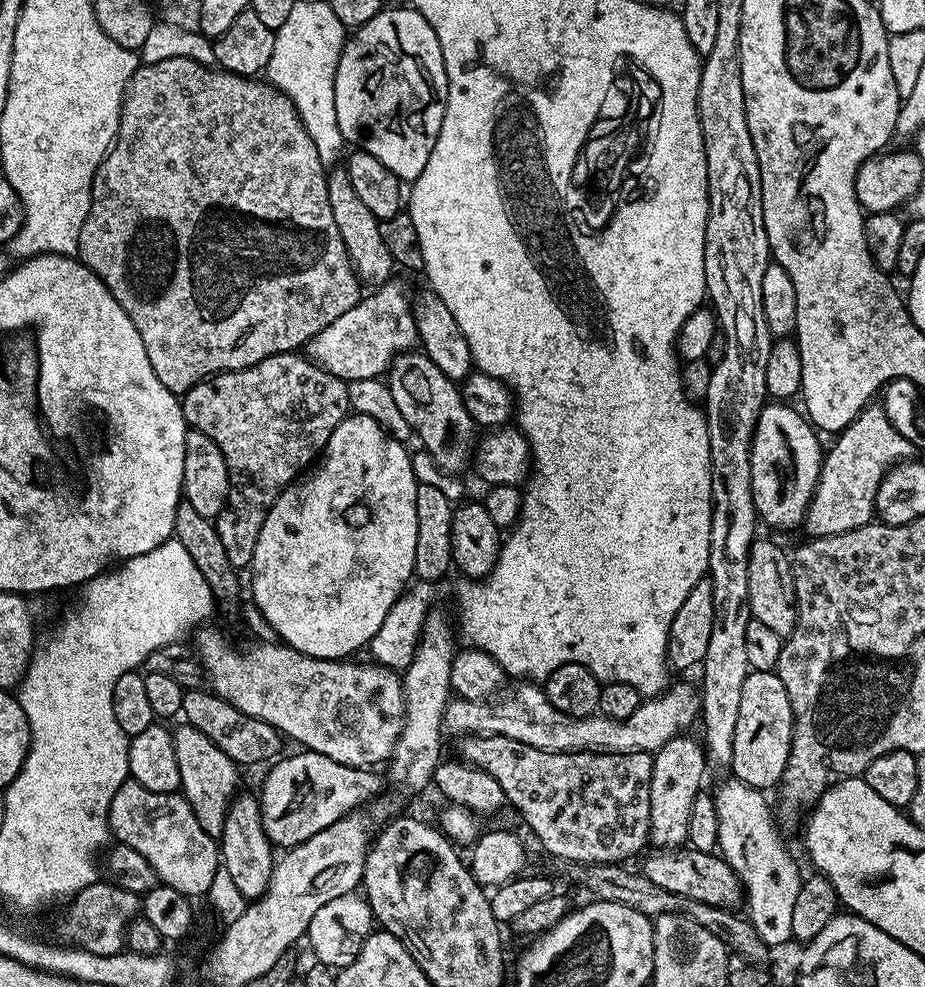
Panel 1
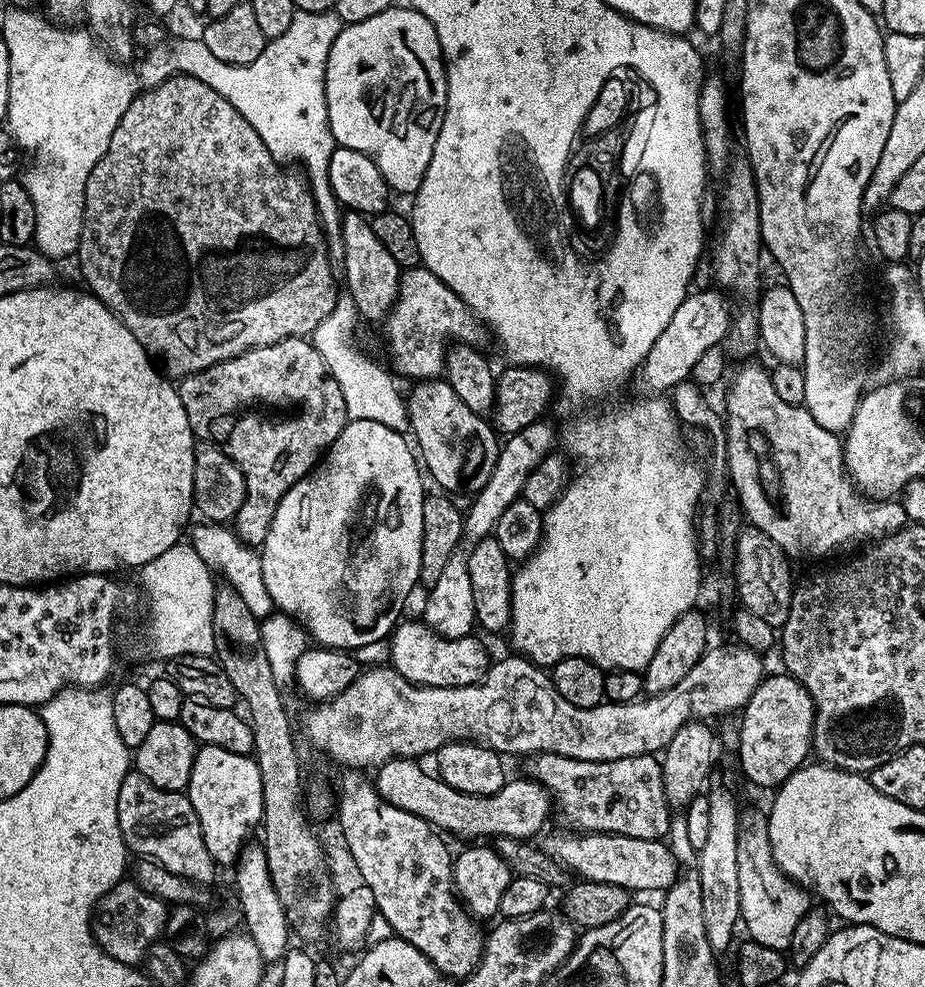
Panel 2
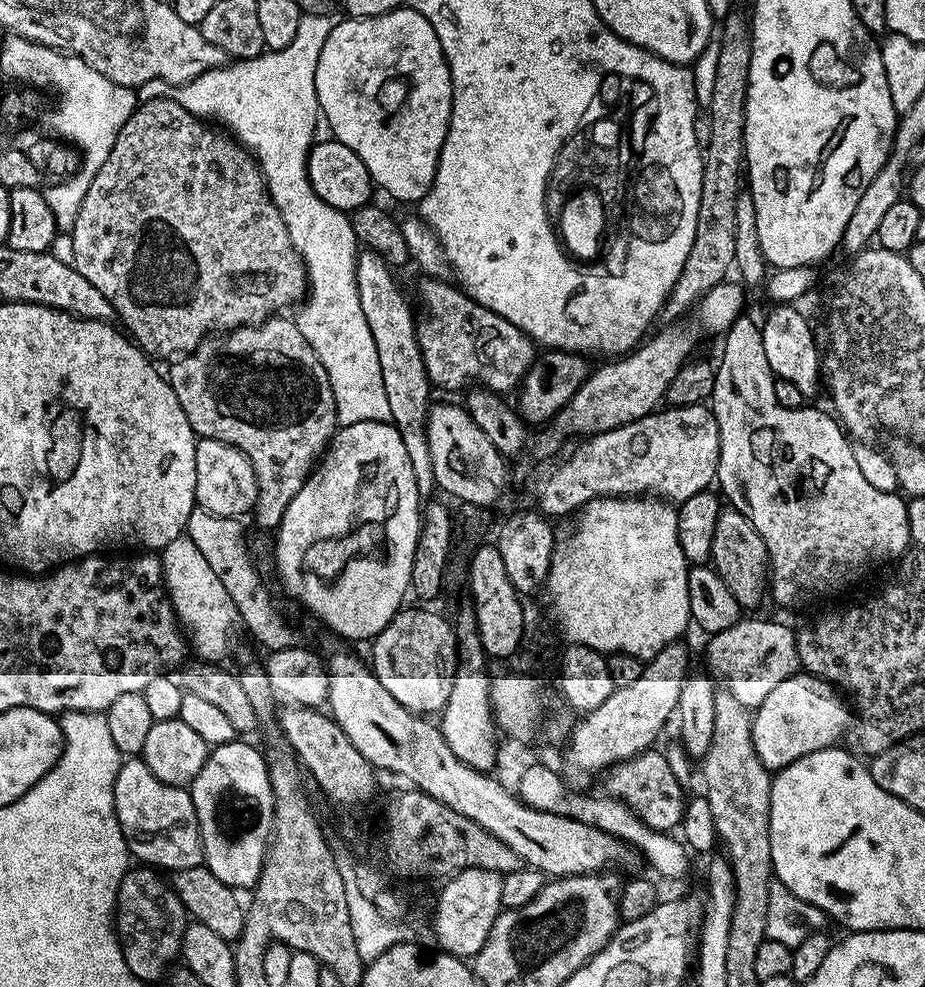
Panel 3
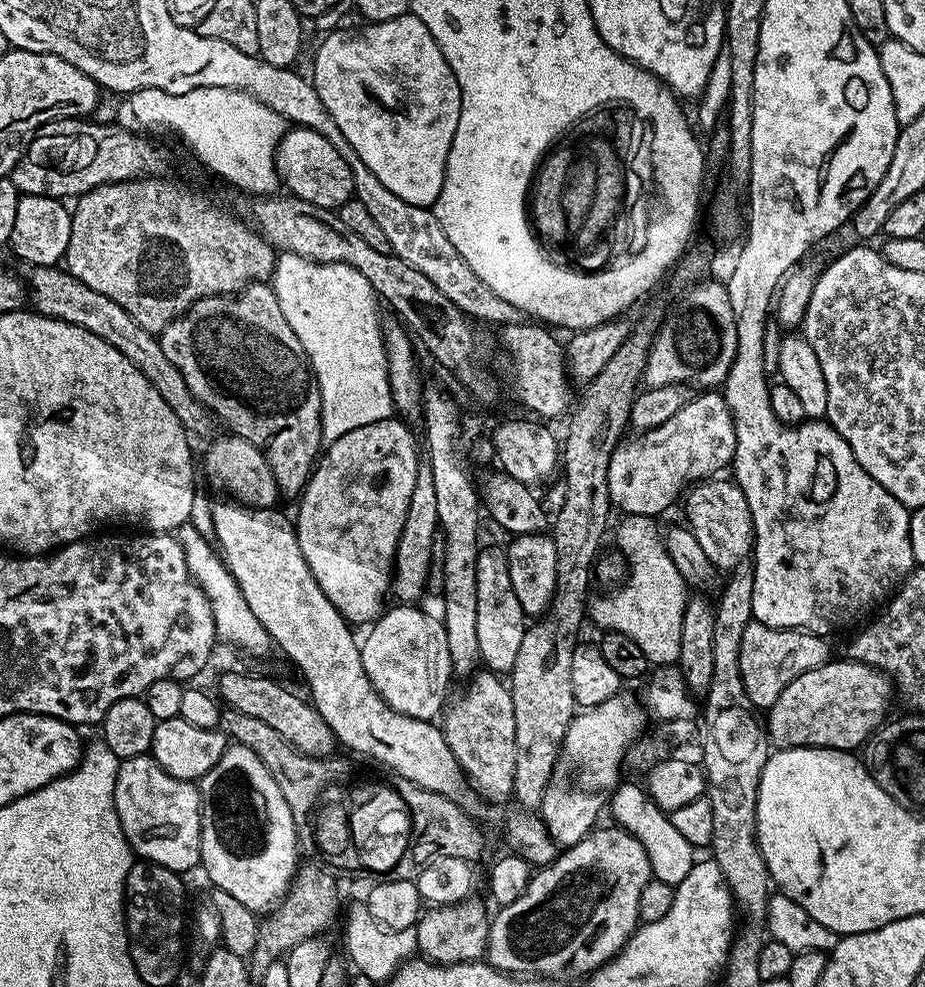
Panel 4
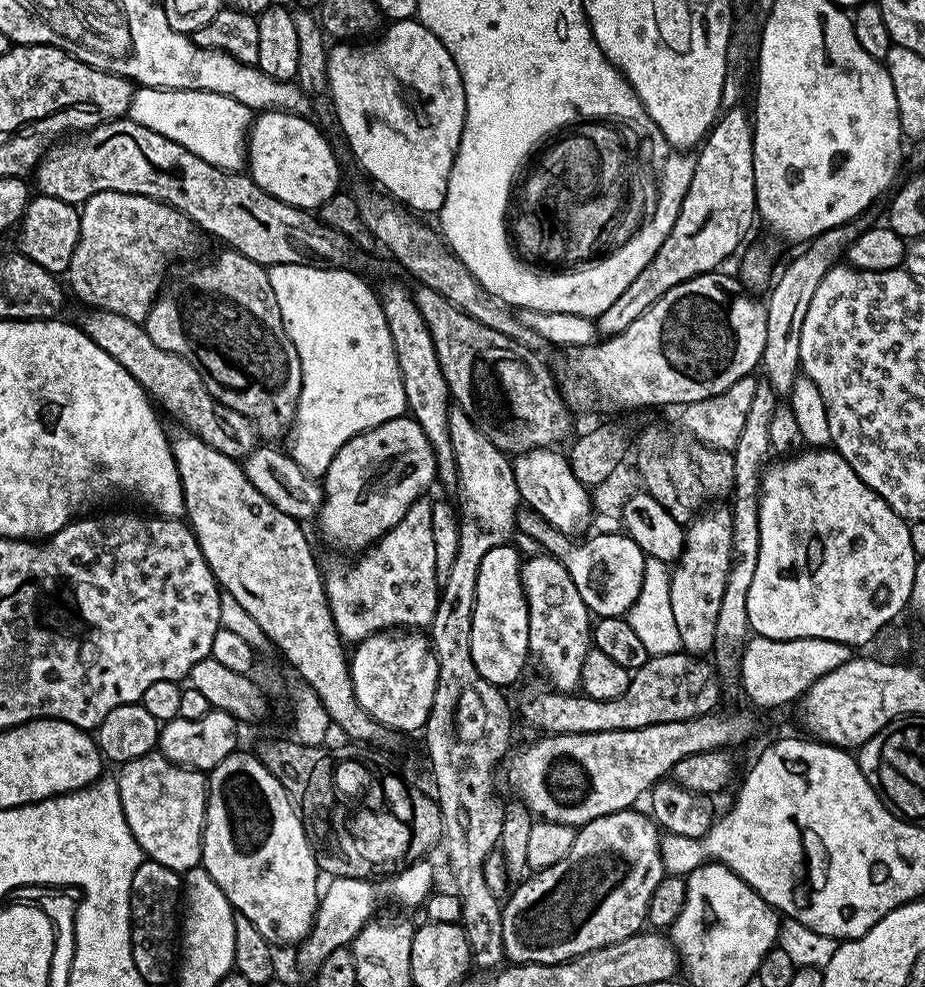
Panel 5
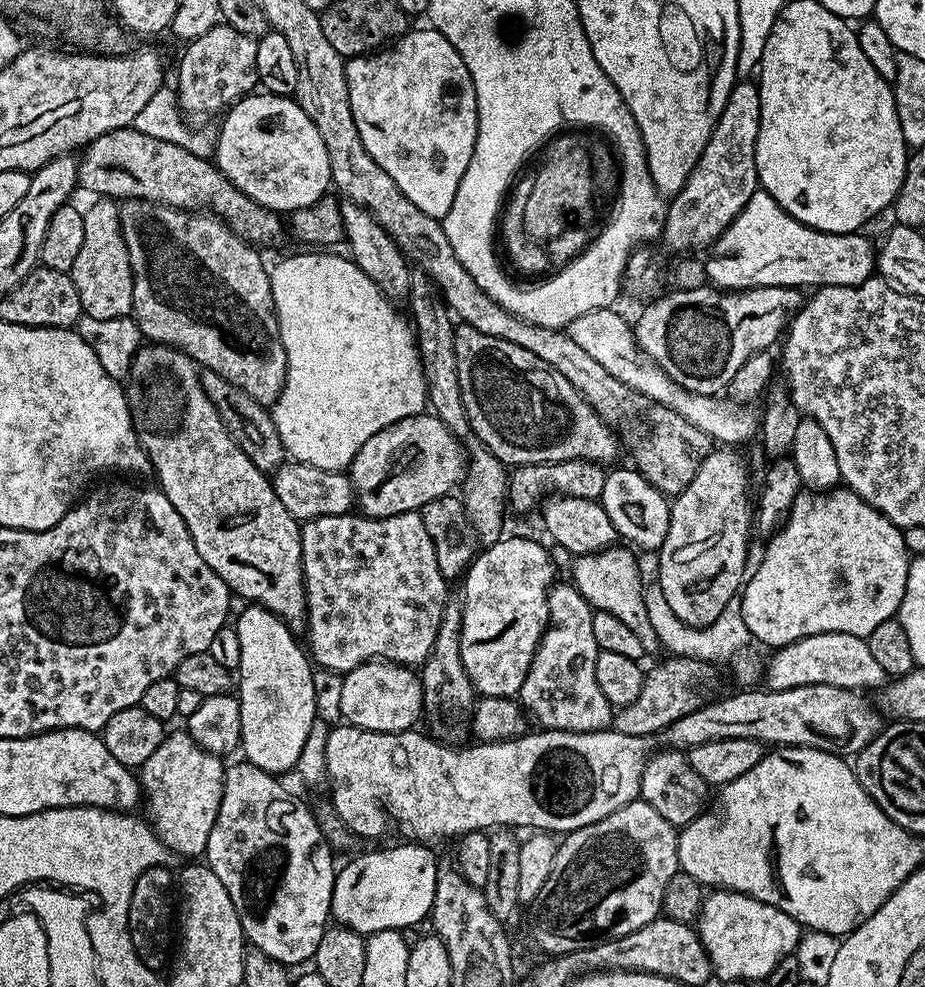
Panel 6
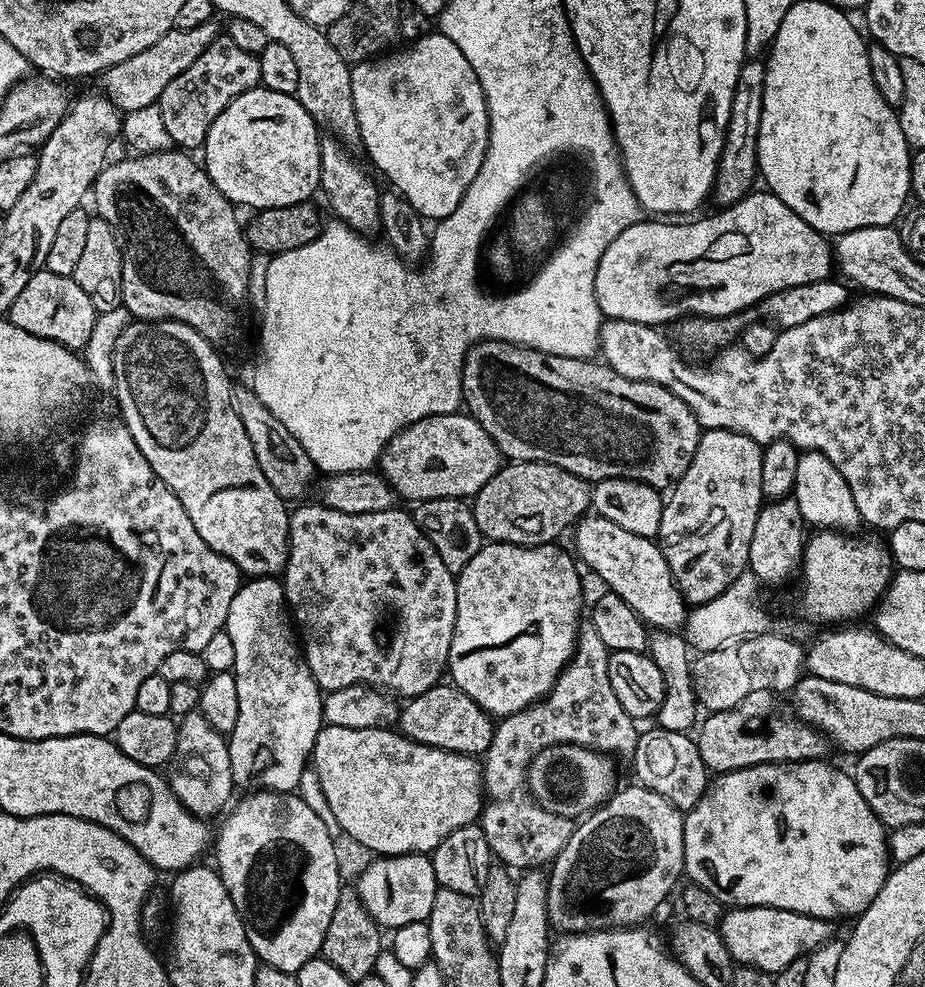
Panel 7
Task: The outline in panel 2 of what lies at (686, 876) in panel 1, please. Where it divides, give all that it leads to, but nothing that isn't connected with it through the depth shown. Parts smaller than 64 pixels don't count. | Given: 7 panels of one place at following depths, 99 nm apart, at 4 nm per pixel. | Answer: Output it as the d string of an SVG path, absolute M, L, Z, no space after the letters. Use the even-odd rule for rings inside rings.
M572 830L556 832L543 837L542 849L563 864L570 873L585 880L622 886L633 894L658 892L664 894L674 886L682 869L664 840L626 838L622 834L609 832L585 832L577 834Z

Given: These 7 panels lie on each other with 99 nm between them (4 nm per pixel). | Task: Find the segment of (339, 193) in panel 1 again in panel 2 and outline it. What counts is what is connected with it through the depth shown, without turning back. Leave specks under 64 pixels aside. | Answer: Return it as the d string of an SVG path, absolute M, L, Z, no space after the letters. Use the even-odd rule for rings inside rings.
M345 211L340 217L340 234L338 243L344 247L344 276L342 272L342 284L346 287L346 294L354 302L357 313L361 317L364 316L368 320L383 321L384 317L391 312L396 304L396 295L398 294L398 286L400 285L401 268L398 262L394 262L394 258L388 251L386 246L382 246L382 242L378 242L378 237L374 235L371 223L358 212Z

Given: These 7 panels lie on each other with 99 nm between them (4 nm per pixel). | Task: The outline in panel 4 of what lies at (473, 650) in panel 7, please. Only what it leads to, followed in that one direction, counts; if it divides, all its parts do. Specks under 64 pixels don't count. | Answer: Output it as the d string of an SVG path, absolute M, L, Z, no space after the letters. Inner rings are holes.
M481 547L478 554L478 650L483 667L489 672L497 674L511 673L514 658L518 654L518 646L522 646L526 615L519 605L518 597L510 582L510 570L507 569L507 558L499 548Z

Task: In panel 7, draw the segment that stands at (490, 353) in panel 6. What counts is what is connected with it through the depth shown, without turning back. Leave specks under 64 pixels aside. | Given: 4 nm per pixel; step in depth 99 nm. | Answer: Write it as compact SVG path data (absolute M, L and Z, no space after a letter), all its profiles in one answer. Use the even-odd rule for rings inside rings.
M481 338L464 355L464 369L460 375L464 391L462 404L467 415L474 417L478 426L482 426L482 430L486 430L486 434L490 434L490 438L498 446L501 457L507 458L509 461L537 460L538 462L553 463L554 466L560 466L570 474L589 482L622 478L649 484L651 488L657 490L671 489L676 481L682 478L682 474L686 474L686 470L698 450L702 431L698 418L692 413L690 406L686 406L686 402L682 402L682 398L678 398L670 390L666 390L654 382L622 378L622 374L614 371L609 364L603 362L595 364L596 362L592 358L579 360L573 356L555 356L549 352L539 352L536 348L525 348L522 344Z

